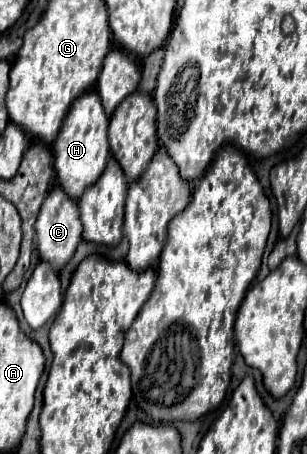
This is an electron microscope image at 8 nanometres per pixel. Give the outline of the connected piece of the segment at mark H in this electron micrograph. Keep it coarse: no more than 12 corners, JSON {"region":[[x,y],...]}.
{"region":[[98,93],[72,103],[52,145],[58,185],[78,199],[110,157]]}

